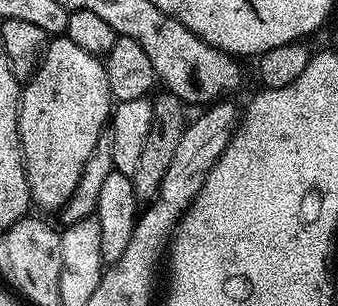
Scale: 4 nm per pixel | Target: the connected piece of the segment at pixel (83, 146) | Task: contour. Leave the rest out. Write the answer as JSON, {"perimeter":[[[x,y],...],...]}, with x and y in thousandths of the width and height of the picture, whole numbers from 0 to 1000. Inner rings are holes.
{"perimeter":[[[160,118],[133,150],[109,235],[71,268],[50,392],[86,641],[107,680],[175,690],[210,650],[281,467],[325,405],[337,340],[308,196],[246,167],[204,121]]]}

